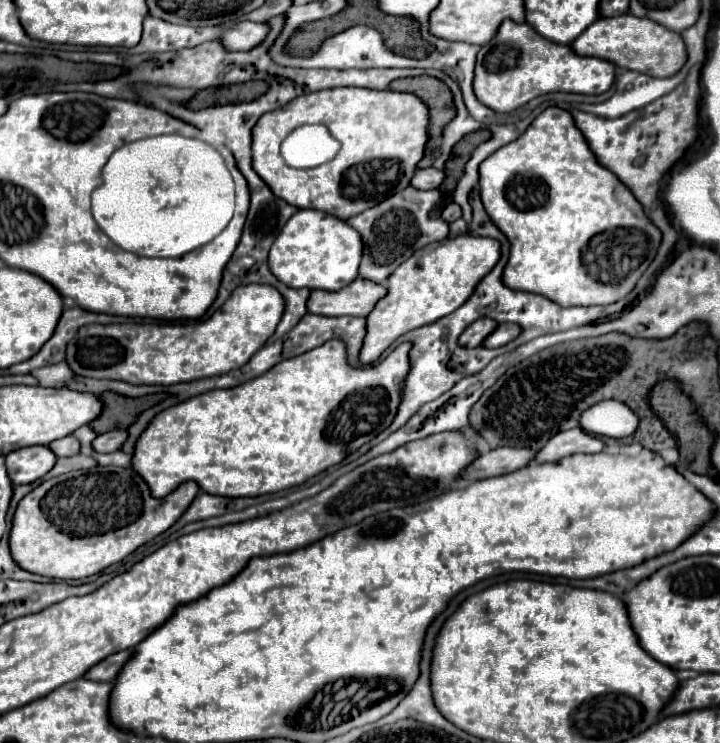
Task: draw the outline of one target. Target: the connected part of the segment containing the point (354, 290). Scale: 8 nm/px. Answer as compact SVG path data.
M356 278L340 292L312 292L308 298L308 312L322 316L368 316L386 292L388 290L382 284L372 280L366 284L364 278Z

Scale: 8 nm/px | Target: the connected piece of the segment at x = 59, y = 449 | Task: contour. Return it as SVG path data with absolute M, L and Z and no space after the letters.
M66 436L66 438L54 440L50 448L52 452L56 452L56 456L74 456L80 452L80 440L74 436Z

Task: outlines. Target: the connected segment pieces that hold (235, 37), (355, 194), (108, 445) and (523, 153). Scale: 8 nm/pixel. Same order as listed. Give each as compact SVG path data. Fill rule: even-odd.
M238 22L238 24L230 26L228 30L224 30L220 40L224 40L224 44L228 44L228 48L248 50L248 48L256 48L258 44L262 44L264 38L268 36L268 32L270 32L268 24Z
M342 86L342 88L304 94L288 102L284 108L264 114L256 122L252 130L252 154L254 154L252 166L256 168L258 176L262 176L266 184L270 184L272 192L288 200L292 206L314 208L328 212L332 216L340 216L342 220L348 220L410 186L410 180L418 168L418 162L424 158L424 150L428 144L428 120L430 120L428 116L430 116L428 106L418 96L408 92ZM302 124L324 124L330 130L330 134L338 142L342 142L338 156L314 170L296 170L288 166L280 154L280 144L294 128Z
M112 430L106 434L100 434L94 440L94 450L96 452L116 452L120 450L120 446L128 440L128 432L126 430Z
M558 106L546 108L542 114L536 116L536 120L528 126L528 130L520 136L520 140L506 144L504 148L496 150L490 158L484 160L484 164L480 166L480 198L482 198L482 204L488 212L488 216L492 216L492 222L496 226L500 226L500 230L508 236L508 240L512 244L510 260L504 268L504 282L508 284L508 288L526 290L532 294L542 294L560 306L608 306L608 304L622 300L636 286L636 282L640 280L644 270L652 264L652 260L658 252L658 246L662 242L660 230L648 220L642 204L634 198L630 188L596 160L596 154L590 150L586 138L578 130L572 114L568 110L558 108Z

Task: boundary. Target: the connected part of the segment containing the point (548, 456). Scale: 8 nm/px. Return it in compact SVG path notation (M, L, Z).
M572 428L566 432L558 432L554 438L548 440L548 444L538 452L536 462L558 462L560 458L568 454L594 454L602 452L604 440L598 436L592 436L584 432L582 428Z

